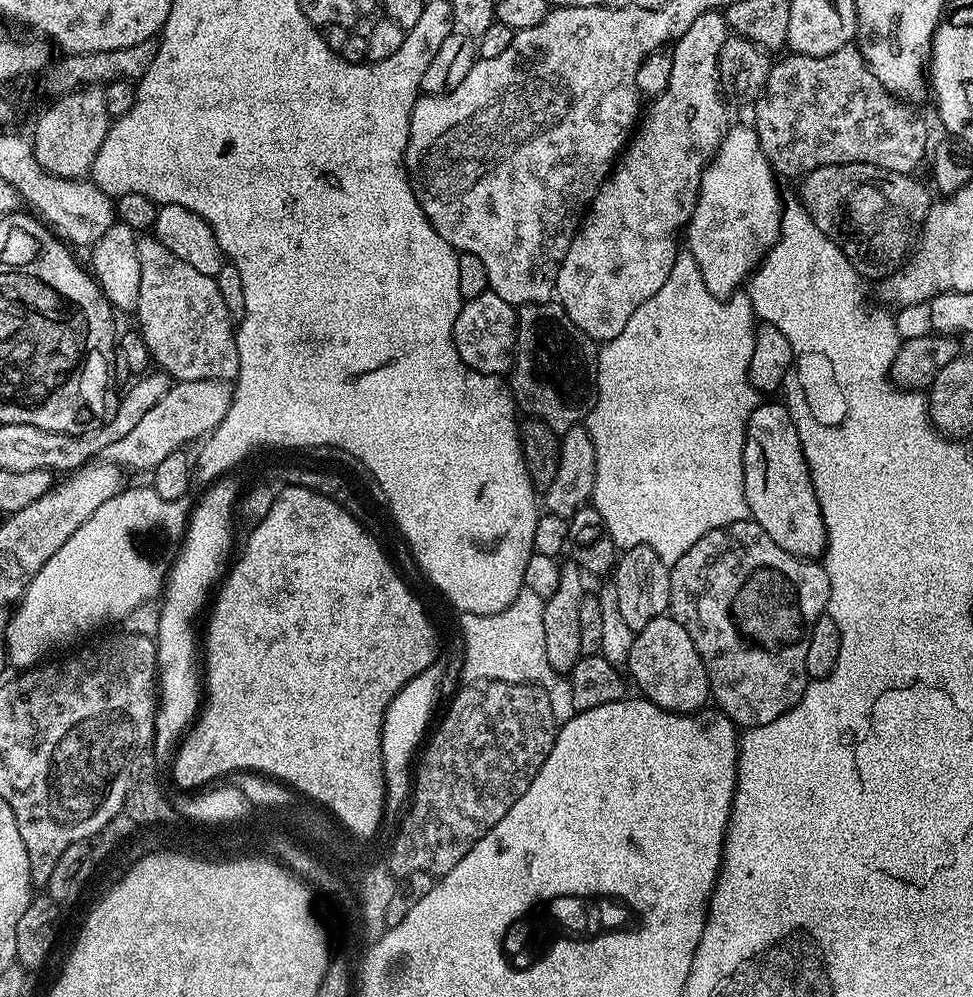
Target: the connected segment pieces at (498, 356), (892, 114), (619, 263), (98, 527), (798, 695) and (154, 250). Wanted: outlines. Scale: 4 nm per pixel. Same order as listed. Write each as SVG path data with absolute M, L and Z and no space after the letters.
M486 291L478 298L463 301L460 313L452 327L454 346L460 361L468 368L482 374L503 377L512 371L512 358L516 355L516 313L517 309L498 294Z
M855 43L825 56L788 54L785 60L777 59L754 107L756 137L766 158L781 177L803 178L822 166L835 164L869 164L891 172L912 174L923 162L924 155L925 160L929 155L928 128L923 118L912 109L915 107L893 96L882 82L878 82Z
M713 10L702 14L702 18L698 18L694 22L694 26L690 26L690 30L686 30L686 34L682 34L680 39L671 45L670 86L666 86L663 94L651 101L652 109L648 112L648 120L641 119L639 121L634 135L629 139L622 155L619 157L618 167L604 181L603 186L600 187L600 193L594 197L588 211L584 213L584 219L580 222L576 238L570 242L570 250L566 250L566 258L562 258L562 266L558 270L558 278L556 279L555 299L566 310L570 322L574 322L574 326L578 326L578 330L582 330L582 334L586 334L594 341L603 342L618 338L618 334L622 334L622 330L626 327L626 322L630 322L630 314L634 314L634 310L638 310L638 306L642 306L642 302L646 302L649 298L654 298L654 294L658 294L658 290L662 290L662 285L665 284L666 278L670 278L670 270L674 266L678 255L676 235L679 232L681 235L682 229L691 218L692 211L696 205L696 191L700 189L700 175L704 173L704 168L709 160L716 155L724 133L730 127L728 108L724 105L723 98L720 97L720 91L722 91L720 51L729 39L730 29L728 23L724 21L723 11Z
M150 486L144 488L125 487L110 498L110 502L102 502L66 542L34 574L28 583L28 589L20 597L14 611L8 619L8 628L2 633L2 643L8 648L9 665L16 670L27 670L51 657L55 648L64 648L75 642L79 636L108 624L111 620L122 622L138 606L155 601L163 593L168 580L168 573L180 545L184 540L184 531L188 529L190 504L187 499L167 500L158 498L158 494Z
M749 518L725 528L710 530L678 562L671 565L670 615L690 634L694 650L702 658L715 707L747 730L774 722L802 698L810 677L806 670L806 649L818 618L825 615L830 598L830 578L823 563L791 556L762 526Z
M141 235L136 249L142 266L142 283L134 316L140 319L138 331L152 355L152 364L176 382L235 381L238 374L236 330L230 310L222 302L215 276L202 274L182 262L155 235Z

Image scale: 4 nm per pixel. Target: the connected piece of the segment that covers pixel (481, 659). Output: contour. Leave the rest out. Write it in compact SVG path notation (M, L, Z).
M523 591L502 610L493 616L475 616L469 612L459 613L460 636L464 639L464 676L469 685L476 686L481 682L497 680L515 684L536 684L544 688L550 698L550 710L554 710L557 725L565 724L577 714L572 697L571 683L561 673L555 672L546 660L545 629L542 627L542 610L545 599L530 591Z

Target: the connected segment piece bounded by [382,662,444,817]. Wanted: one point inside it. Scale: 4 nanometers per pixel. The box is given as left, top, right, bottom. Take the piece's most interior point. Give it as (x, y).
(407, 718)

